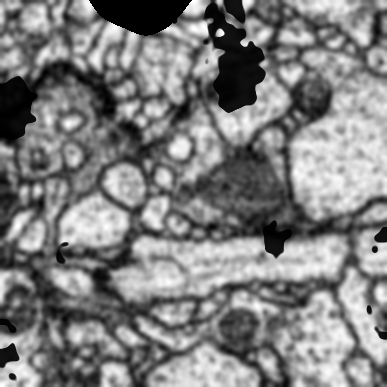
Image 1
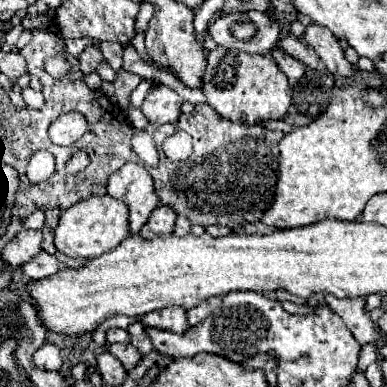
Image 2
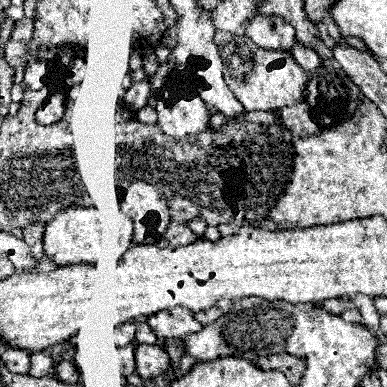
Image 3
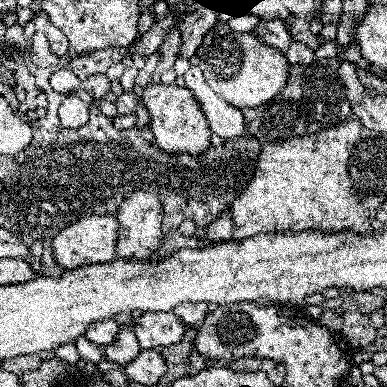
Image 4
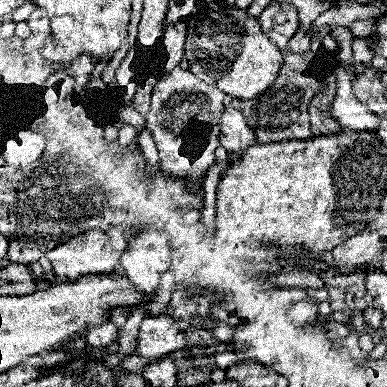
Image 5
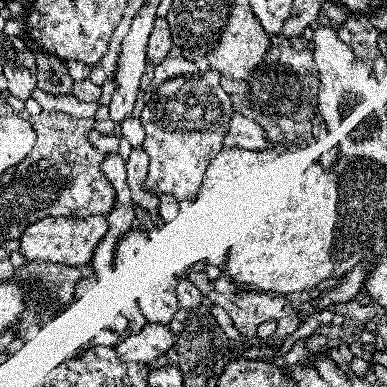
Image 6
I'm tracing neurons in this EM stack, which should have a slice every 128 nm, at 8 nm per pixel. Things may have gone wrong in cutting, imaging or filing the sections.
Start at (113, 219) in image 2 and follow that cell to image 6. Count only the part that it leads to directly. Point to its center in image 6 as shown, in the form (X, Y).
(58, 239)

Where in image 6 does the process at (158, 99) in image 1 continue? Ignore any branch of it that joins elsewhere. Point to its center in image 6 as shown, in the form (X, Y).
(185, 116)

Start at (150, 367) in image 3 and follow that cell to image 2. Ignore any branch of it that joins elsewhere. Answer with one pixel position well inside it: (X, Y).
(127, 354)

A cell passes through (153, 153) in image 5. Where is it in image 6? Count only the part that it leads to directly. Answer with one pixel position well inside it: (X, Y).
(170, 209)

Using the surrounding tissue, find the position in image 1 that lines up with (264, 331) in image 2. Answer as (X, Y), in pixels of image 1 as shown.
(264, 331)

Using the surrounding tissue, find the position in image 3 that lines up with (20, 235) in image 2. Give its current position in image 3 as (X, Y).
(5, 236)

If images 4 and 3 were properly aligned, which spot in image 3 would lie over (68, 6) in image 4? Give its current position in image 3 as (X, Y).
(56, 7)

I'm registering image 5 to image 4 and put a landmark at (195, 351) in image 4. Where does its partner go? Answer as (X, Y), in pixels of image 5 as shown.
(200, 356)

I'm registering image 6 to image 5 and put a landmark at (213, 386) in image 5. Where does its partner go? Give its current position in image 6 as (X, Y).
(212, 386)

